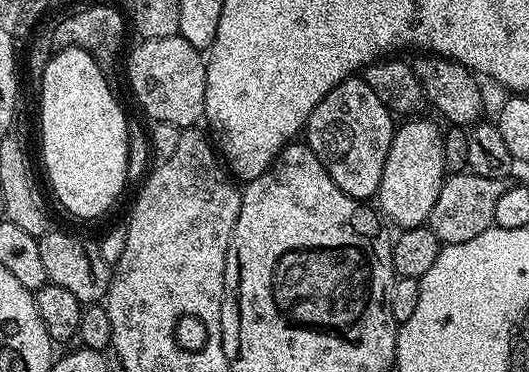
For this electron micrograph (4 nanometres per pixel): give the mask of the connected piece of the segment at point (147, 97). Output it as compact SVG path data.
M179 35L167 39L142 40L129 53L129 85L141 104L141 109L154 122L162 121L188 129L198 124L205 115L207 91L206 58L202 50L191 47Z

